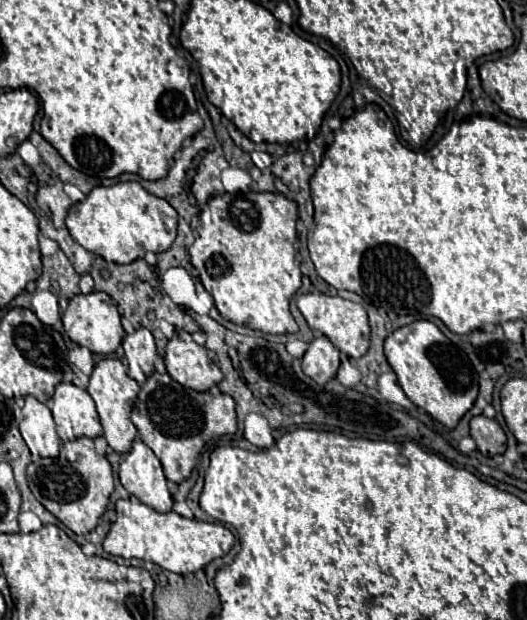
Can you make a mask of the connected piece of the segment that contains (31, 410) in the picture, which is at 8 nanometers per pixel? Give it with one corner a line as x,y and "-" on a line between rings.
28,395
22,415
24,419
20,423
20,433
28,449
40,457
56,457
60,451
60,437
50,409
36,397

